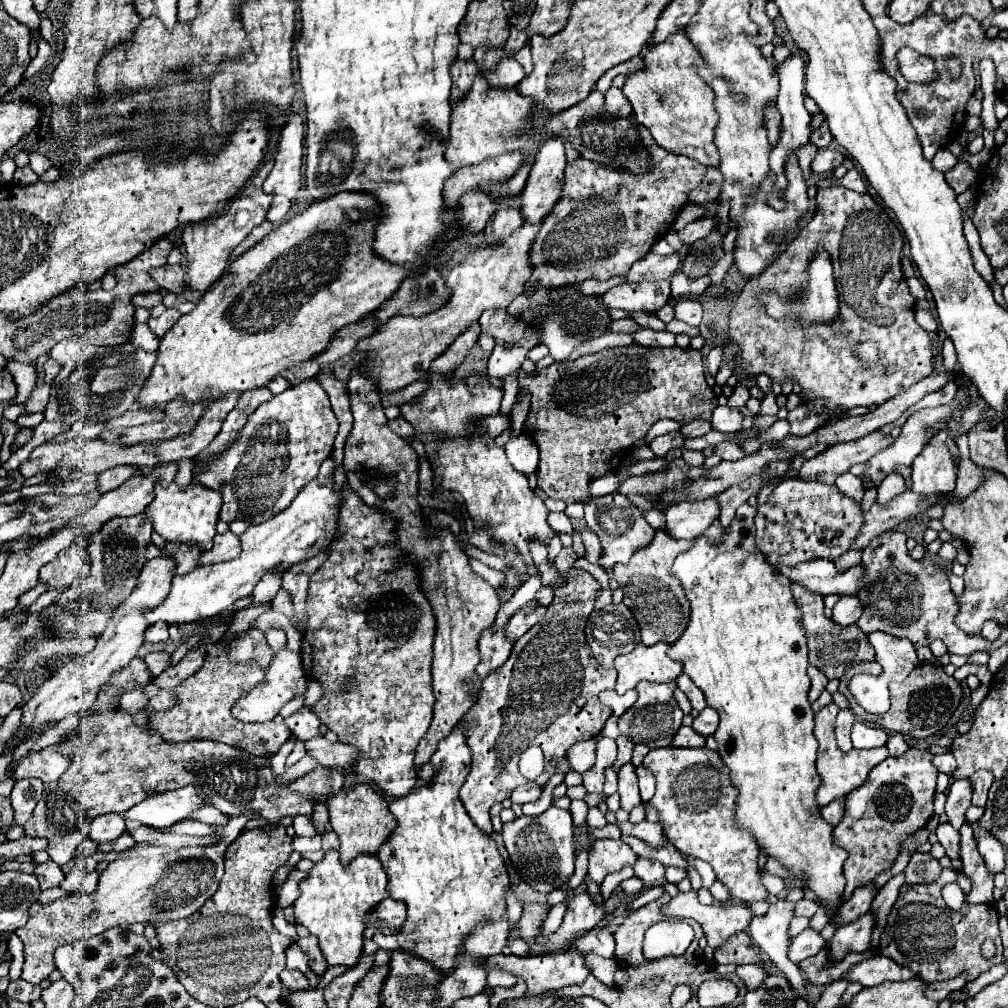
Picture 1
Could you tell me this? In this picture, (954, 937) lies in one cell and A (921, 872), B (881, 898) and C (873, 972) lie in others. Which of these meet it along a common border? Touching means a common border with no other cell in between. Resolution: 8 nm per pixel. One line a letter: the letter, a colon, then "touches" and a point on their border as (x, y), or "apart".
A: touches (926, 883)
B: touches (888, 915)
C: touches (898, 963)

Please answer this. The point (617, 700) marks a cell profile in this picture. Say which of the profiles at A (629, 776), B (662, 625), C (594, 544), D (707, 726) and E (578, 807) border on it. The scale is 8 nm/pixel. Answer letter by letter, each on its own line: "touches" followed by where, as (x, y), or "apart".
A: apart
B: apart
C: apart
D: apart
E: apart

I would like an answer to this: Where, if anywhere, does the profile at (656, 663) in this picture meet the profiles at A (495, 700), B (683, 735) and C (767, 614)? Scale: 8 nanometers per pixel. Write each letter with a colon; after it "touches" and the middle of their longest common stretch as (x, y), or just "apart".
A: touches (616, 677)
B: apart
C: touches (675, 659)

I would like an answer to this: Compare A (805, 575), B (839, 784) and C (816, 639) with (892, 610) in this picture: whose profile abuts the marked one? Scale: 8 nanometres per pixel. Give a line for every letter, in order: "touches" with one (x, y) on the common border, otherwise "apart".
A: touches (862, 578)
B: apart
C: touches (861, 630)

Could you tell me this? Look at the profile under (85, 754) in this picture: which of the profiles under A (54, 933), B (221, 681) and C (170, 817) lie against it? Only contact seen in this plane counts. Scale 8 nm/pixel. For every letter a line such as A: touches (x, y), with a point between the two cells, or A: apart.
A: touches (241, 815)
B: touches (164, 739)
C: touches (188, 785)

